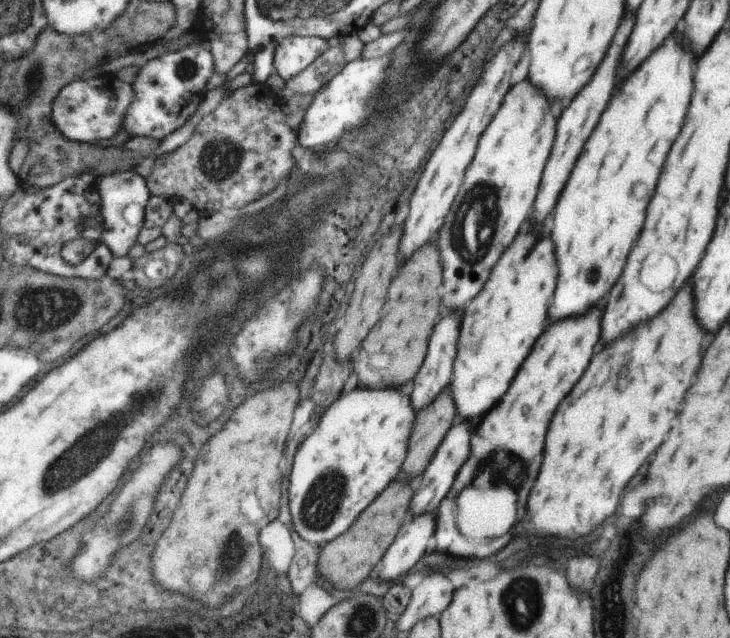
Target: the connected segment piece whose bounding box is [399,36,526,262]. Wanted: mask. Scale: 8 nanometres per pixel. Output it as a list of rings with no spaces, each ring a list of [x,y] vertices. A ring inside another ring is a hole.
[[[515,37],[505,43],[497,52],[485,62],[483,71],[472,88],[461,112],[459,112],[452,121],[452,124],[442,135],[439,144],[420,176],[417,186],[412,194],[408,216],[403,222],[402,242],[399,244],[401,262],[412,258],[420,247],[426,246],[426,242],[440,230],[444,224],[446,214],[450,212],[450,206],[462,186],[464,172],[468,164],[474,160],[476,144],[479,144],[484,131],[487,130],[488,123],[492,120],[494,113],[500,108],[504,94],[510,88],[510,74],[518,60],[522,58],[526,48],[526,42],[520,37]]]

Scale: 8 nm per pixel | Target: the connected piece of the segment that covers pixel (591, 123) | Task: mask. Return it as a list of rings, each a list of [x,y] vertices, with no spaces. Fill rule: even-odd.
[[[628,12],[628,20],[624,20],[624,24],[620,24],[620,32],[616,32],[616,44],[612,44],[612,52],[608,52],[608,60],[604,60],[604,64],[600,64],[600,72],[596,72],[596,80],[592,80],[592,84],[588,84],[588,88],[584,88],[584,92],[580,92],[580,96],[576,96],[576,100],[572,100],[572,104],[564,108],[564,112],[560,116],[560,136],[556,136],[556,148],[552,148],[552,160],[548,160],[548,172],[544,172],[544,192],[540,192],[540,200],[536,200],[536,216],[532,220],[534,224],[542,224],[542,220],[548,216],[548,212],[556,206],[560,190],[564,188],[564,184],[570,176],[570,170],[574,168],[576,156],[582,152],[586,138],[598,124],[598,120],[614,92],[616,68],[618,68],[618,62],[622,58],[624,46],[630,38],[632,30],[634,30],[634,14]]]

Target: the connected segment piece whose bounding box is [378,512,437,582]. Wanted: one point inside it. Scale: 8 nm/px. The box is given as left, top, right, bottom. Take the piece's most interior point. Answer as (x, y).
(415, 537)

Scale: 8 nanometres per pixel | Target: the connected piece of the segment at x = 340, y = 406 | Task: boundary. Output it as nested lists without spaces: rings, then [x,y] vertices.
[[[394,385],[388,386],[388,388],[354,388],[352,392],[348,394],[342,394],[336,402],[332,403],[332,406],[322,414],[322,418],[316,422],[315,429],[312,434],[300,444],[298,452],[296,452],[296,458],[293,460],[293,467],[288,479],[289,482],[289,508],[294,525],[294,530],[309,543],[314,543],[322,547],[326,543],[330,543],[334,538],[339,537],[340,534],[346,532],[350,525],[357,519],[357,516],[384,490],[386,490],[388,484],[392,483],[392,480],[396,478],[398,470],[403,468],[402,462],[406,462],[404,458],[406,456],[406,448],[409,447],[408,438],[411,438],[412,428],[414,426],[414,410],[412,410],[412,404],[410,404],[410,398],[398,390],[398,387],[394,388]]]

